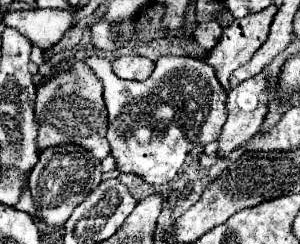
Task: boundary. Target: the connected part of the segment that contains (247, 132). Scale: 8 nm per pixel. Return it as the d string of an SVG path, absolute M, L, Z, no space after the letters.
M256 75L228 93L226 123L218 135L218 157L230 155L238 145L254 137L264 121L270 99L270 83Z

